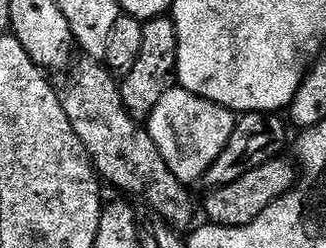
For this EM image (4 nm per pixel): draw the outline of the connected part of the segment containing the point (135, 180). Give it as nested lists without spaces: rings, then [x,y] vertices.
[[[88,57],[82,60],[81,64],[78,62],[72,68],[73,91],[64,92],[61,104],[74,135],[100,178],[106,184],[114,183],[121,191],[138,191],[149,202],[146,204],[162,215],[170,227],[192,228],[193,199],[189,196],[190,188],[179,182],[171,169],[167,169],[167,161],[163,161],[163,153],[159,153],[148,130],[125,108],[121,84],[113,78],[104,62]]]

